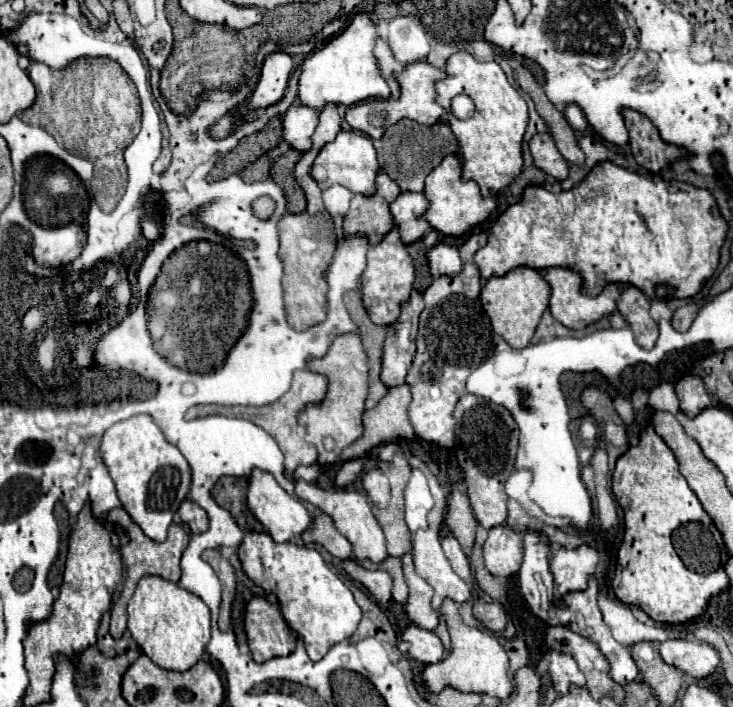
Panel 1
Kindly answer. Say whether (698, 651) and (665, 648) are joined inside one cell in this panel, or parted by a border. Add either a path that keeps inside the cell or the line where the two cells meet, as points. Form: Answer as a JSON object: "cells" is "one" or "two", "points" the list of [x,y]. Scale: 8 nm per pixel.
{"cells":"one","points":[[681,648]]}

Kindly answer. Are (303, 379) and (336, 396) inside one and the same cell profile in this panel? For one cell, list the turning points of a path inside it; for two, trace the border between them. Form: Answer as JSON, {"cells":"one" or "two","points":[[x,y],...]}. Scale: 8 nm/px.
{"cells":"two","points":[[301,427],[298,419],[302,408],[306,404],[315,401],[320,402],[326,395],[328,385],[328,379],[323,374],[307,369]]}

